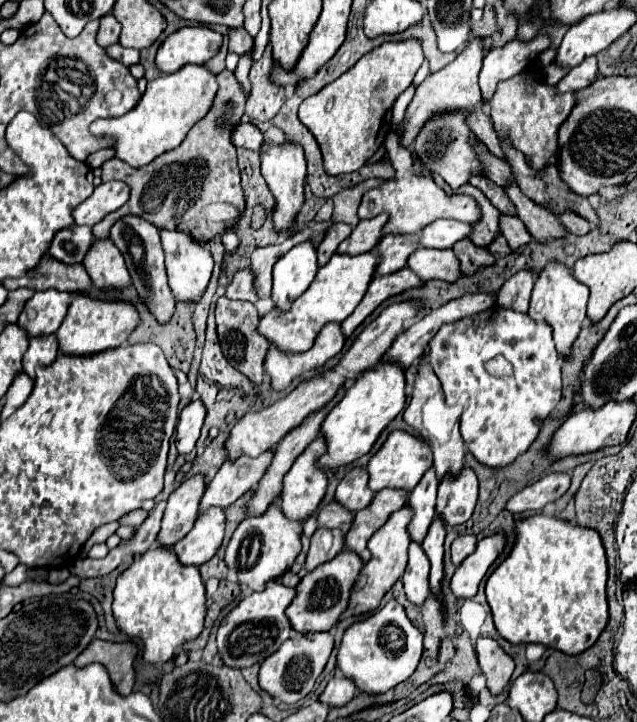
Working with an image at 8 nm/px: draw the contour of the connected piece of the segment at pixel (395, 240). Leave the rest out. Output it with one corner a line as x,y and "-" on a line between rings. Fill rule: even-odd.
417,234
383,236
379,240
379,244
375,246
375,250
379,252
379,262
377,262
375,274
377,276
393,274
393,272
401,270
407,264
409,254
413,254
417,250

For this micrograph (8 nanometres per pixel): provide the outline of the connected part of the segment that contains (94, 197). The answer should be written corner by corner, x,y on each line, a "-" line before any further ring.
121,180
103,182
95,188
95,192
75,208
73,218
75,224
95,226
101,218
115,212
129,200
129,186

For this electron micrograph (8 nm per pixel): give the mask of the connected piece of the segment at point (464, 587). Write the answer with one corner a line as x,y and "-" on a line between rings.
501,534
487,536
479,540
477,550
465,558
465,562
455,570
451,578
451,590
457,598
473,598
477,594
477,586
483,580
489,566
499,556
505,538

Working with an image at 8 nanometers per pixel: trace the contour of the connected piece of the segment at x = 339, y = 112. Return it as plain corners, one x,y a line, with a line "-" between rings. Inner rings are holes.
419,38
383,42
373,52
365,54
341,78
327,84
299,106
299,120
317,138
327,174
337,176
355,172
379,150
391,128
391,106
413,82
423,58
423,46

